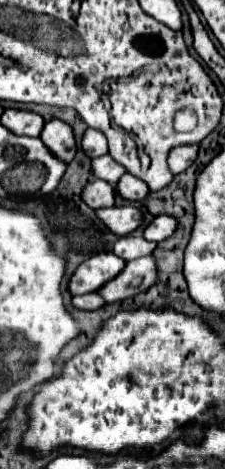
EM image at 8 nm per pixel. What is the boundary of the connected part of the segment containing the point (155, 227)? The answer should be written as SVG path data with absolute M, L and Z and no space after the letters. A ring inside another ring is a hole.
M158 215L158 217L144 229L142 237L148 239L148 241L158 243L158 241L164 241L166 237L170 237L170 235L174 233L174 229L176 229L176 219L174 219L174 217Z

